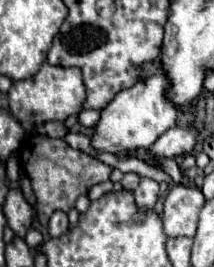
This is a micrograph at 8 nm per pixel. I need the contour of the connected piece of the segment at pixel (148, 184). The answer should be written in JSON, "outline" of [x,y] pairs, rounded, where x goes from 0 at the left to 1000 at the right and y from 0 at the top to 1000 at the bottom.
{"outline":[[[654,670],[654,693],[626,715],[626,745],[654,790],[710,790],[738,753],[738,685],[710,670]]]}

